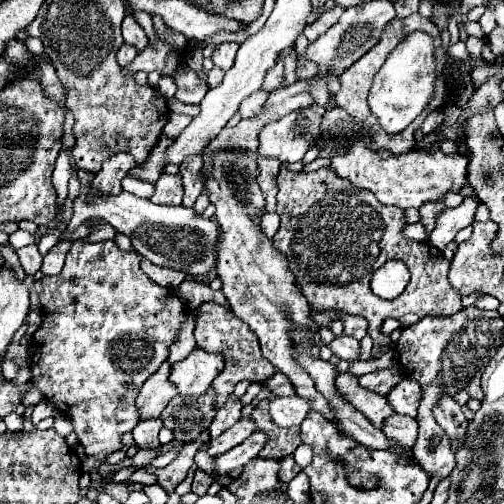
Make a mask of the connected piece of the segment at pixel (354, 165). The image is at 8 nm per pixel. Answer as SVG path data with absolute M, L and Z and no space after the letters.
M341 108L329 110L323 122L321 140L315 146L321 150L321 156L331 158L331 168L335 168L341 178L351 180L351 184L357 188L373 192L375 198L385 206L397 206L403 210L421 208L427 202L441 200L447 192L459 192L467 184L467 156L445 156L441 150L411 150L407 154L381 160L375 150L369 150L369 138L361 138L361 126L357 126Z

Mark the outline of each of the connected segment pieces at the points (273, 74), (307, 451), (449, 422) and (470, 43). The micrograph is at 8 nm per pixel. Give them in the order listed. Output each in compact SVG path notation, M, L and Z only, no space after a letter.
M279 58L277 66L273 66L273 70L269 70L269 74L265 76L265 82L263 82L261 89L273 92L273 90L281 88L283 82L285 82L285 78L283 78L283 58Z
M302 444L301 449L296 449L295 452L293 452L292 456L294 457L296 463L302 469L304 469L312 461L313 457L312 448L306 444Z
M443 394L439 398L439 402L433 408L433 416L449 438L463 438L465 436L467 418L463 416L461 406L451 396Z
M469 36L467 40L465 40L465 46L467 46L467 50L469 50L469 54L473 56L473 58L481 58L481 52L483 52L483 40L481 38L475 38L475 36Z

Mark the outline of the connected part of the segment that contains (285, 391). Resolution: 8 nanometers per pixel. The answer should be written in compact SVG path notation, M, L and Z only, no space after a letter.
M275 372L271 378L263 380L261 384L277 396L293 396L293 386L289 386L289 378L285 378L285 374L281 372Z

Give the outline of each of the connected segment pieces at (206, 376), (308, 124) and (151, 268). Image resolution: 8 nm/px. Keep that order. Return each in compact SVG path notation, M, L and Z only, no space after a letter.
M195 348L185 360L173 364L169 378L179 388L181 396L197 396L205 394L223 366L223 354Z
M309 108L307 110L297 110L287 116L283 116L277 122L271 122L265 126L259 134L259 154L265 158L277 158L279 162L301 162L305 152L315 144L317 132L319 132L321 118L319 114L313 114Z
M147 258L141 260L141 268L143 272L153 280L153 282L183 282L187 278L185 272L175 272L169 268L159 268L151 262L147 262Z

